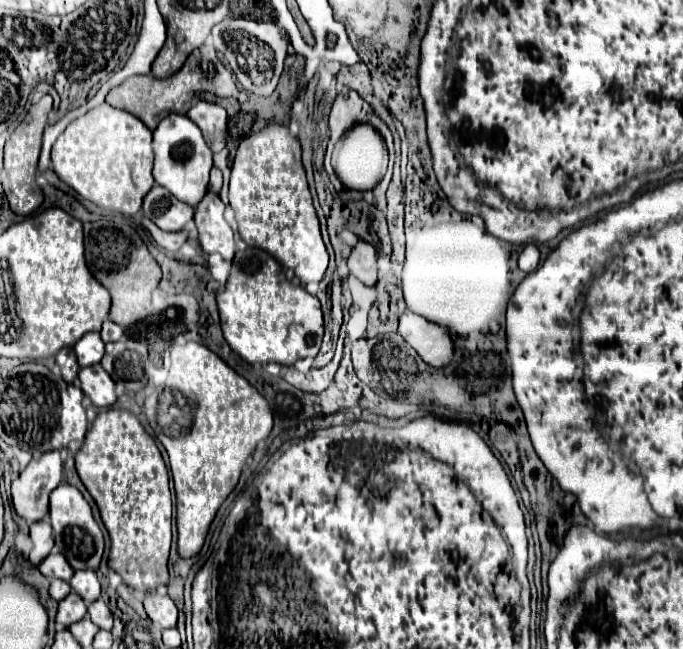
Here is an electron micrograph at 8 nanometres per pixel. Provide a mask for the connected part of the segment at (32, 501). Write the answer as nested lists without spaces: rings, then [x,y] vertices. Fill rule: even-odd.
[[[46,452],[44,456],[32,460],[12,482],[12,502],[16,512],[28,522],[42,520],[48,512],[48,496],[60,480],[60,452]]]

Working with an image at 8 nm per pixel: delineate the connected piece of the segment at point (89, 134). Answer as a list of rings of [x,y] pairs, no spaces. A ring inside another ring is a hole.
[[[102,104],[74,120],[62,132],[52,148],[52,168],[82,198],[132,216],[142,208],[142,198],[154,186],[154,150],[150,140],[150,130],[134,114]]]

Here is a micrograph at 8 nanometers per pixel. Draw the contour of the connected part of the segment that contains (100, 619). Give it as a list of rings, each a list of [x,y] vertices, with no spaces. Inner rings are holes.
[[[102,598],[94,600],[94,604],[88,606],[88,616],[102,630],[112,630],[112,612],[108,610],[108,606],[104,604]]]

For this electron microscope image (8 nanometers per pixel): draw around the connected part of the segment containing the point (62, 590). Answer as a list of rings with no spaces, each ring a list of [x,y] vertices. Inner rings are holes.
[[[52,580],[52,584],[50,584],[50,596],[54,598],[54,600],[62,600],[68,592],[70,592],[70,584],[68,582],[64,582],[64,580]]]

